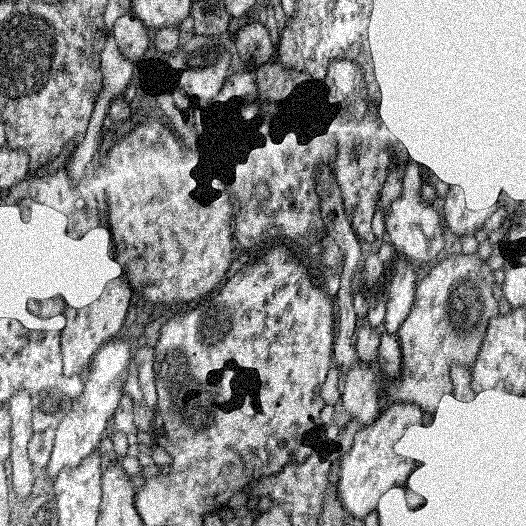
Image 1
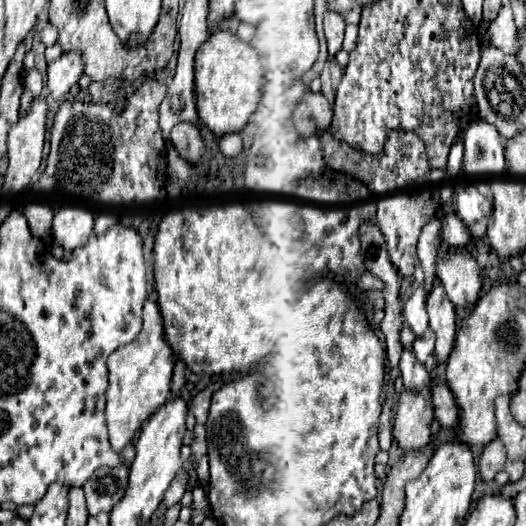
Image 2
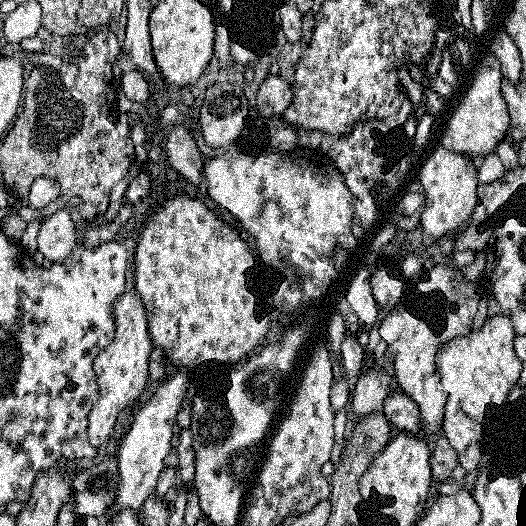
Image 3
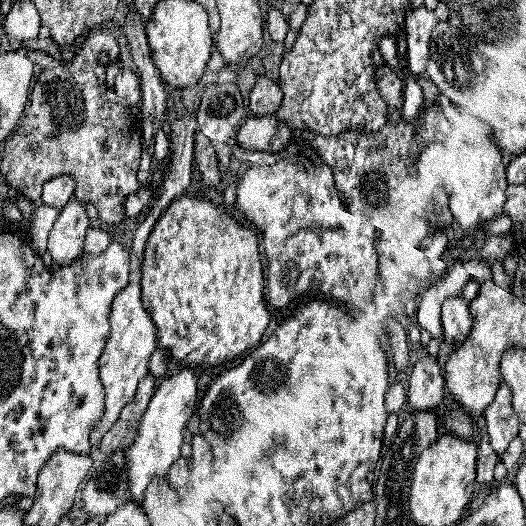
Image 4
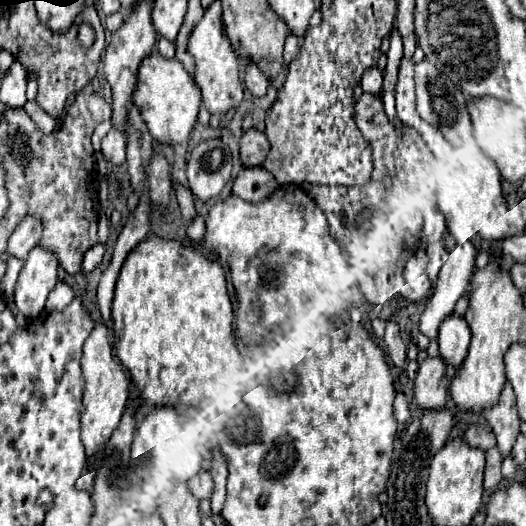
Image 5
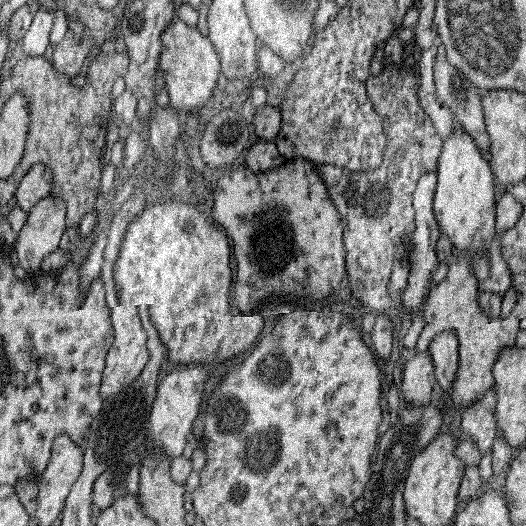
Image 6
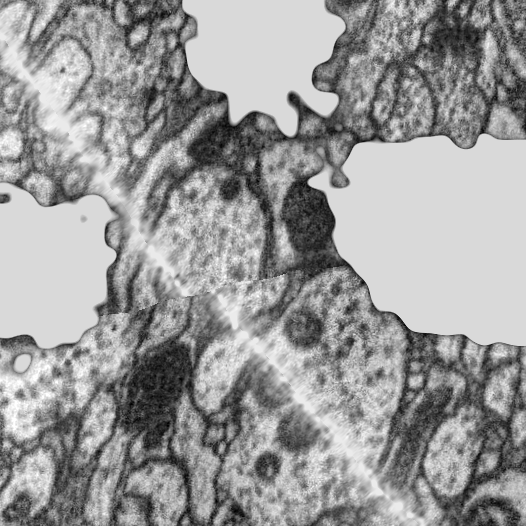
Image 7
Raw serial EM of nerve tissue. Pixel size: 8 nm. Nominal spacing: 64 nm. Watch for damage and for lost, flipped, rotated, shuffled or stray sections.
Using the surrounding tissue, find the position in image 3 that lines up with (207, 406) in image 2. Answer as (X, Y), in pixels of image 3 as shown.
(191, 400)

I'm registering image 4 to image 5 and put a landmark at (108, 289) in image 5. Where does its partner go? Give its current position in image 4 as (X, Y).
(140, 246)

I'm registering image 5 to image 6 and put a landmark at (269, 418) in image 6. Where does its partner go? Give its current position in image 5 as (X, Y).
(285, 425)

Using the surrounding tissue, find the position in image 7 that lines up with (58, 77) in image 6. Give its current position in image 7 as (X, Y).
(113, 29)

